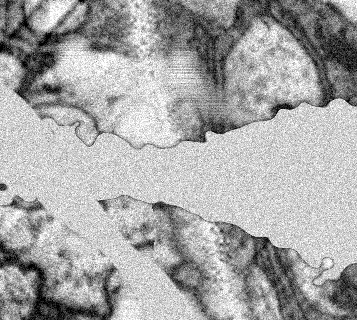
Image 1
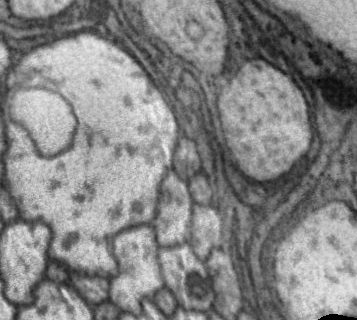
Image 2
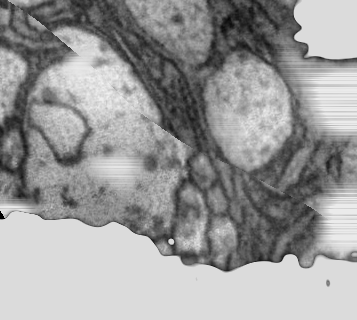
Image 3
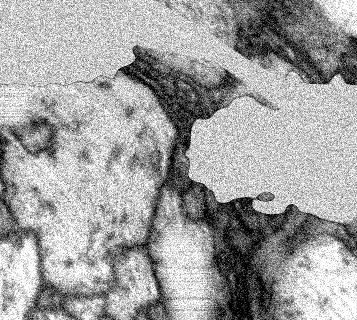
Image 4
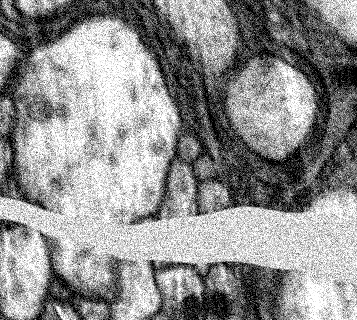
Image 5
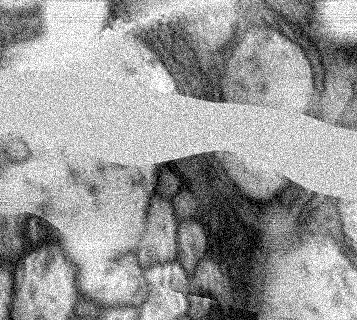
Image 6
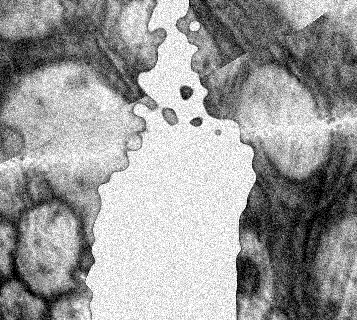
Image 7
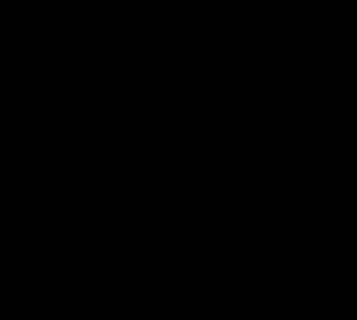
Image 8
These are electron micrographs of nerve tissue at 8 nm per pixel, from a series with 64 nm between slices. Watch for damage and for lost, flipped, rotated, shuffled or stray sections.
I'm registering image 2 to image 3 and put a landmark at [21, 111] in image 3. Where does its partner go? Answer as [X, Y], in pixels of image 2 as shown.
[4, 100]

